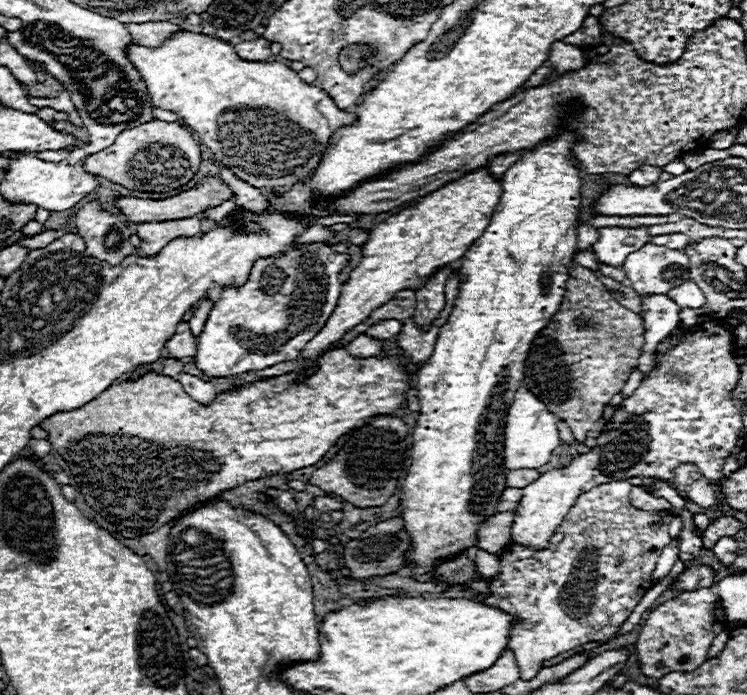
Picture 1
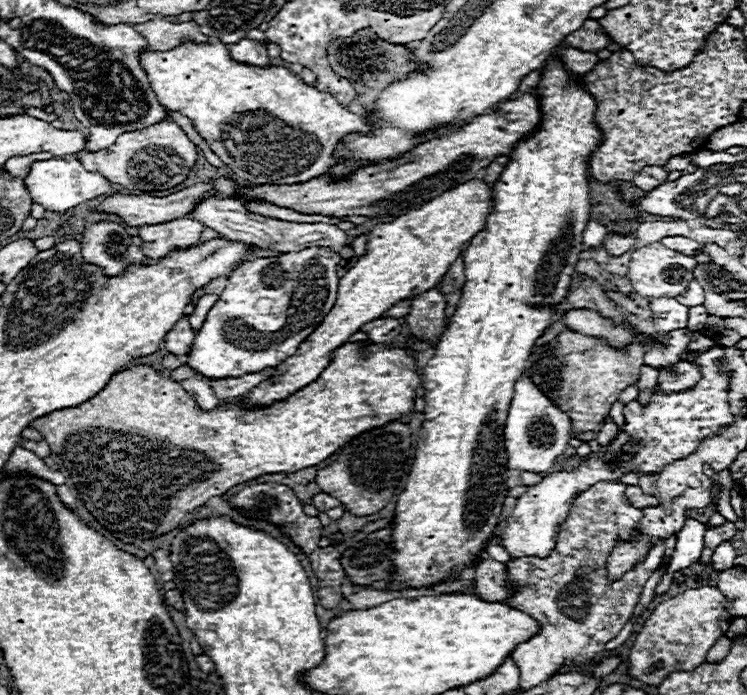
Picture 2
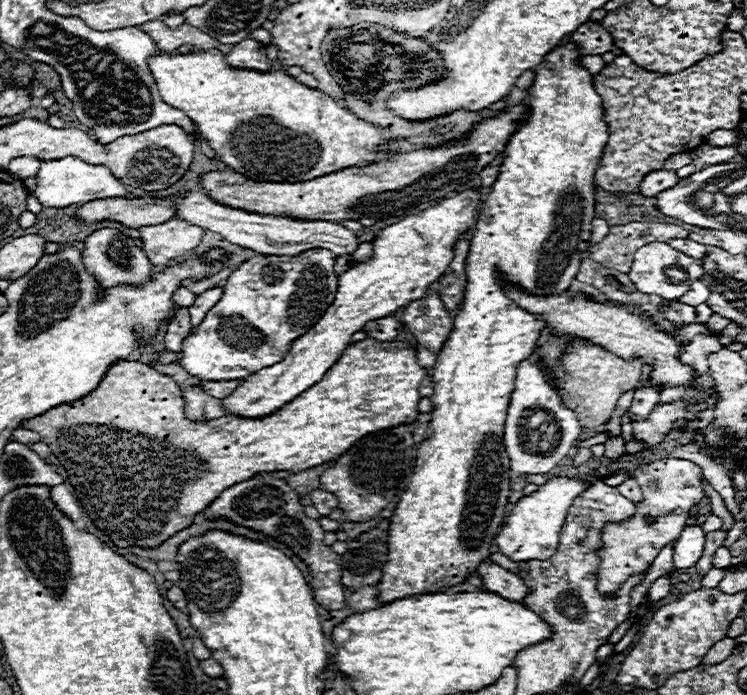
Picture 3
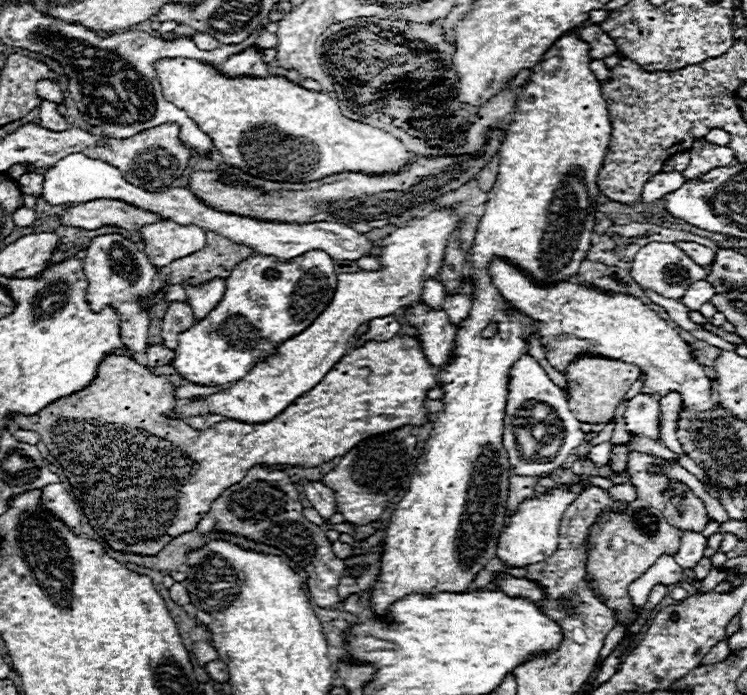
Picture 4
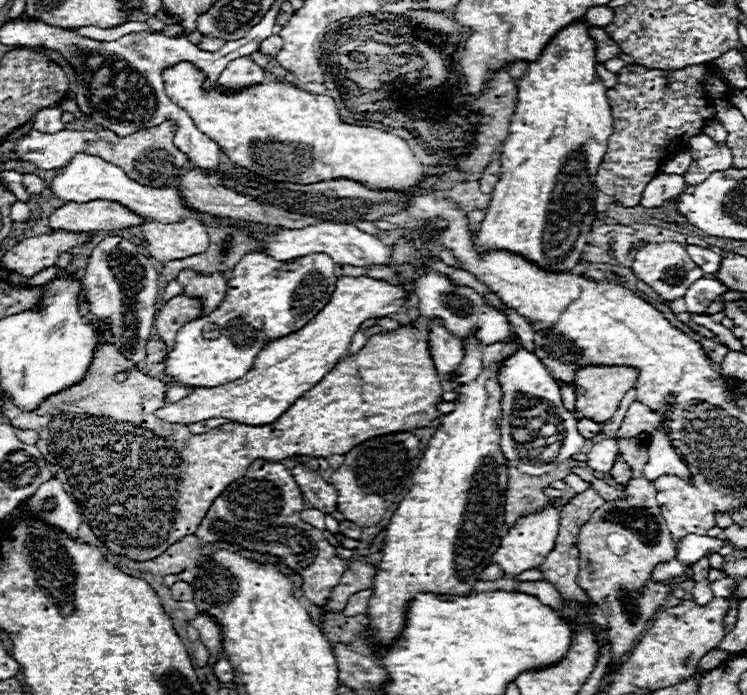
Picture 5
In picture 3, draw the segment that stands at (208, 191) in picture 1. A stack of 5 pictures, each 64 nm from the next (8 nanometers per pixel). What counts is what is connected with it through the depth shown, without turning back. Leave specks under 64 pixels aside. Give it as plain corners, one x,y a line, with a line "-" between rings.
98,198
98,200
86,202
84,206
80,206
76,210
76,218
82,224
112,220
112,222
120,222
126,228
138,230
140,226
152,226
152,224
160,224
164,220
174,218
174,210
172,210
170,198

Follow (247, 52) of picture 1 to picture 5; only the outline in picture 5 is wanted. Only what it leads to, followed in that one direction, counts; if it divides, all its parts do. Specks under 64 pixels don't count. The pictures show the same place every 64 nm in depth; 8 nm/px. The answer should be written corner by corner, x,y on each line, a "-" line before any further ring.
250,56
232,60
232,64
228,64
218,78
222,90
244,90
264,82
266,82
266,72
256,62
252,62

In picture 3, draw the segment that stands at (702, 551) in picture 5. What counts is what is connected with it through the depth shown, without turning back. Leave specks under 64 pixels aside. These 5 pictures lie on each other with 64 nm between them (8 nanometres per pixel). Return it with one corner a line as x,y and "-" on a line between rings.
686,526
680,540
674,544
674,566
678,570
692,568
700,560
702,548
704,548
702,528
700,526

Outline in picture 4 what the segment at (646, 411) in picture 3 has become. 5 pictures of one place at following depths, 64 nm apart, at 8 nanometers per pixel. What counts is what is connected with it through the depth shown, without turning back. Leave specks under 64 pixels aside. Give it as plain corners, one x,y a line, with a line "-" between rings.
638,394
628,402
628,408
624,412
626,432
636,434
636,436
646,436
646,438
652,438
654,442
660,442
658,416
660,416
658,402
650,396

